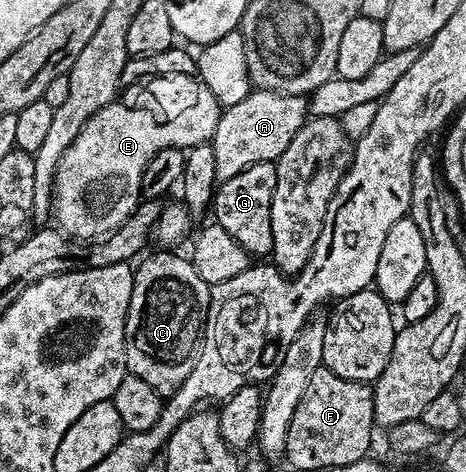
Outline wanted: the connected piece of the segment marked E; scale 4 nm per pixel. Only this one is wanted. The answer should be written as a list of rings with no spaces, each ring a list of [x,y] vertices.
[[[166,75],[155,78],[156,90],[152,93],[152,101],[144,101],[141,105],[134,102],[124,102],[123,99],[111,101],[102,111],[98,111],[78,131],[78,139],[66,147],[66,155],[56,168],[56,182],[52,185],[51,220],[55,228],[64,234],[65,238],[75,239],[80,243],[92,243],[97,239],[107,238],[140,204],[142,198],[142,171],[146,171],[146,163],[154,159],[154,155],[163,149],[183,149],[193,145],[203,145],[211,142],[214,131],[218,127],[218,119],[222,107],[214,95],[210,95],[210,87],[203,85],[196,75]]]

